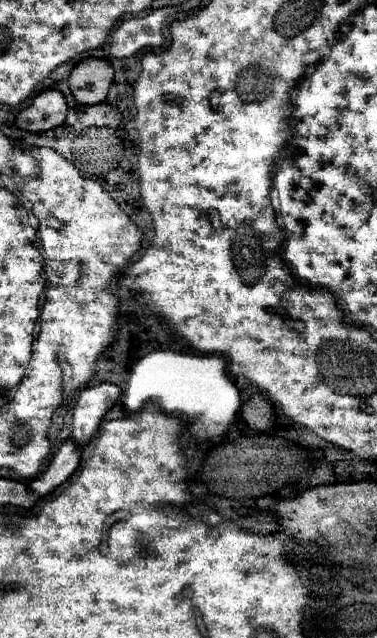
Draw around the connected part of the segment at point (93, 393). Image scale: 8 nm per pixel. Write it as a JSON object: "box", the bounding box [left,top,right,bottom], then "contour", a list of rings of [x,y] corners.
{"box":[72,384,120,446],"contour":[[[98,384],[84,388],[78,396],[72,420],[72,440],[78,446],[88,444],[92,434],[98,430],[106,412],[114,406],[120,396],[120,388],[114,384]]]}

